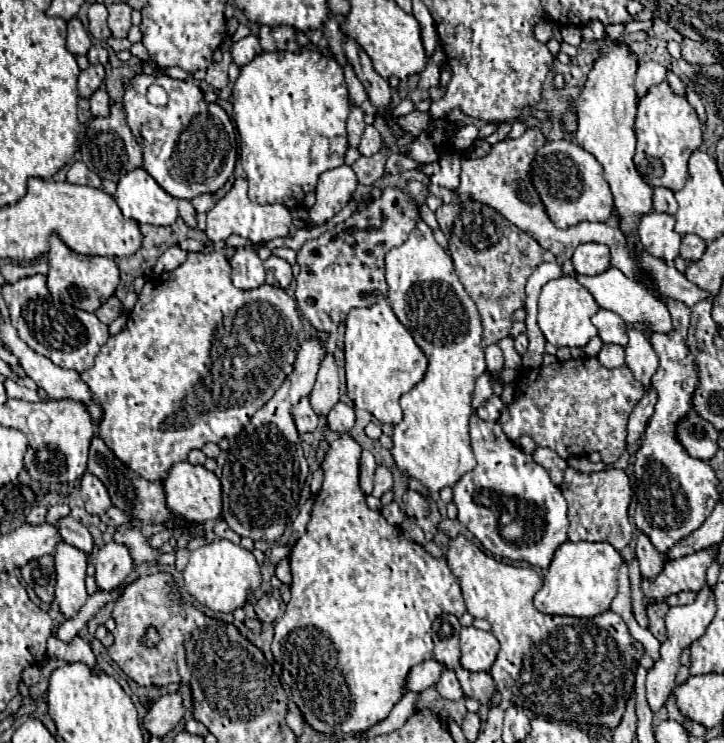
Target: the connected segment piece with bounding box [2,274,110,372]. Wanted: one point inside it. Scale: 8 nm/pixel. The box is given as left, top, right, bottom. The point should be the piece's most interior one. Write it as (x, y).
(71, 338)

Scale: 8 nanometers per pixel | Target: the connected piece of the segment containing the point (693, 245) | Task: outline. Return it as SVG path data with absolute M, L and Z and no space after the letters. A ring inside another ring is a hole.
M688 234L688 236L682 236L682 248L680 248L680 256L684 260L690 260L690 262L696 262L700 260L700 256L704 254L706 250L706 244L700 236L694 236L694 234Z

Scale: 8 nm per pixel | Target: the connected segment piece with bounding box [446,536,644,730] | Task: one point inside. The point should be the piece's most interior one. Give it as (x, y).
(579, 670)

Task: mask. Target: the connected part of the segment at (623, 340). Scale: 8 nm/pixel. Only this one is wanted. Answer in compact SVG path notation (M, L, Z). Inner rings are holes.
M600 308L592 316L592 324L598 328L598 336L602 338L604 344L620 344L620 346L628 344L626 324L624 324L624 320L618 314Z

